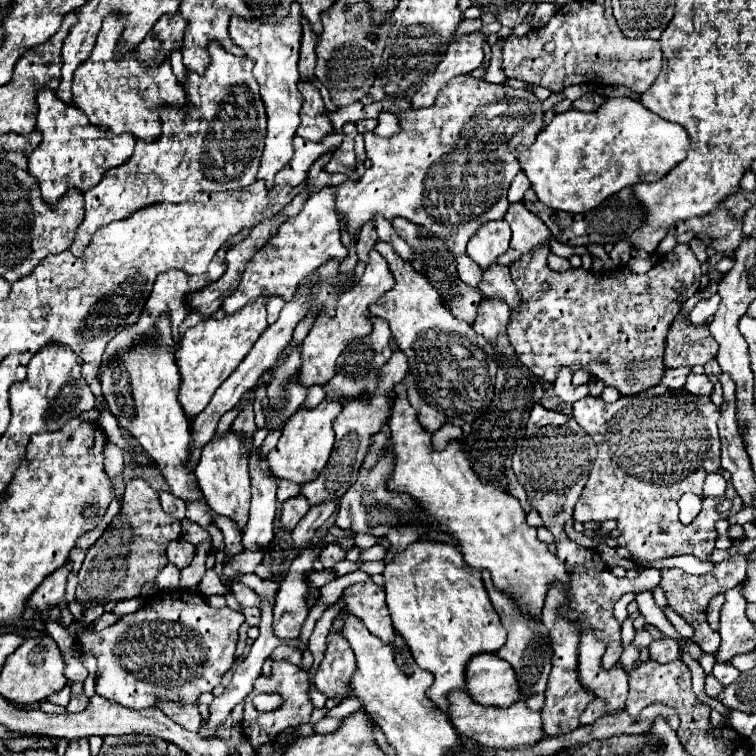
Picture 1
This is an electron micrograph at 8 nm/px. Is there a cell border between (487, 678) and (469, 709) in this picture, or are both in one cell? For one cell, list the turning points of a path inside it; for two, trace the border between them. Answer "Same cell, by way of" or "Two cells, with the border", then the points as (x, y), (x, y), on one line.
Two cells, with the border (466, 690), (476, 701), (478, 701), (479, 704), (484, 704), (487, 706), (507, 707), (511, 706), (511, 704), (516, 704), (520, 701), (524, 701)

